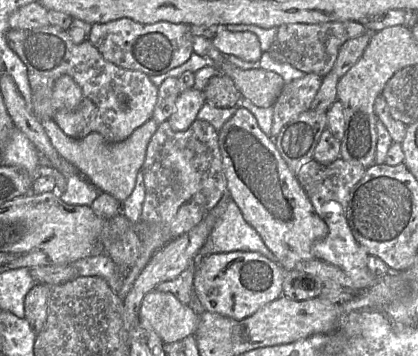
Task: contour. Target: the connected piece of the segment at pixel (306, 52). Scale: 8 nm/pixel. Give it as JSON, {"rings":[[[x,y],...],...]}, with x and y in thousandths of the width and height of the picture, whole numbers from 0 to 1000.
{"rings":[[[842,56],[677,67],[665,76],[658,132],[703,191],[730,208],[751,205],[773,219],[794,199],[818,124],[868,98],[876,87],[880,81],[868,65]]]}

